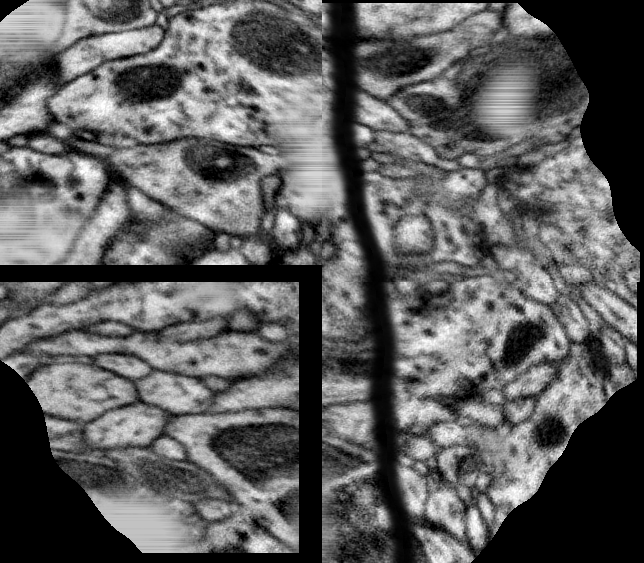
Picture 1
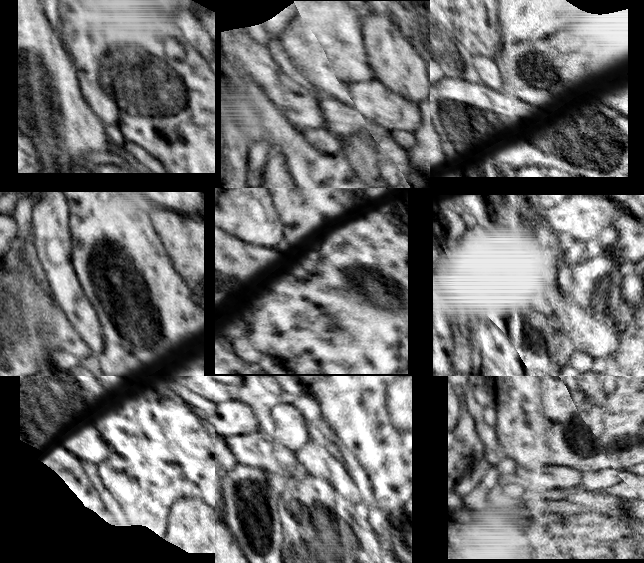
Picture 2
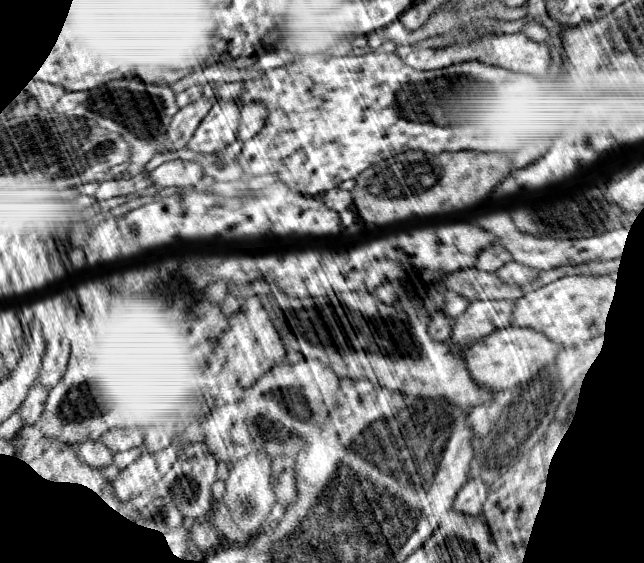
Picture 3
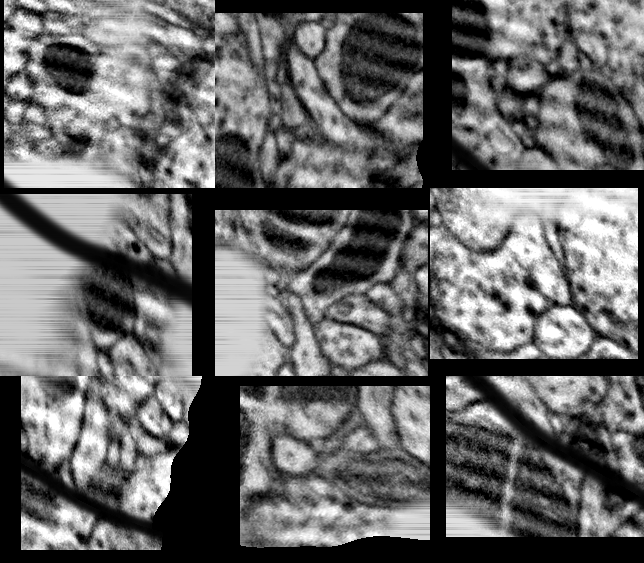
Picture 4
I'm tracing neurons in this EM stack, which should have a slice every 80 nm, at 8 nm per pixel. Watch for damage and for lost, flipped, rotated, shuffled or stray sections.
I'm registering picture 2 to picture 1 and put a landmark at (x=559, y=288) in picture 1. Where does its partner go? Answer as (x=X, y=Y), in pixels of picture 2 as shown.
(x=574, y=489)

